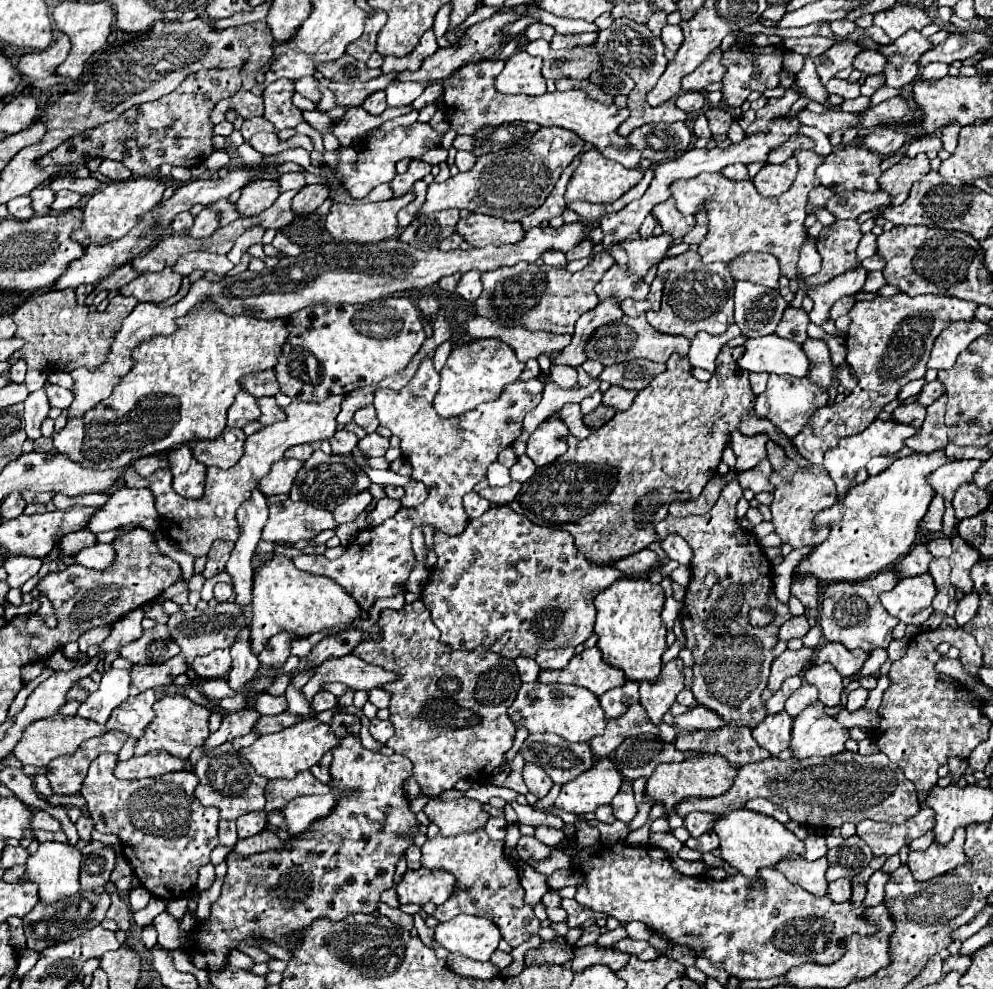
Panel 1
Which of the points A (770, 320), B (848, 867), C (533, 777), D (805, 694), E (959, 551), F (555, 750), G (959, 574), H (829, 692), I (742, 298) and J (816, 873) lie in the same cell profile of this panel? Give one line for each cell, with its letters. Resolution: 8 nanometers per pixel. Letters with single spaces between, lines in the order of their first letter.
A I
B
C
D
E G
F
H
J

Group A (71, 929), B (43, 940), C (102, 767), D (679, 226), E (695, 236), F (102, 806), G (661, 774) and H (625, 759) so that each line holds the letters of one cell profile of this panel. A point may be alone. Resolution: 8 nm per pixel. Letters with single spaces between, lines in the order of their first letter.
A B
C F
D
E
G
H

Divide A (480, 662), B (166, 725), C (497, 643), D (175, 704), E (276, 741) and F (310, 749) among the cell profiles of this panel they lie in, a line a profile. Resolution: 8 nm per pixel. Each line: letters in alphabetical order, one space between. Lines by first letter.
A
B D
C
E F

